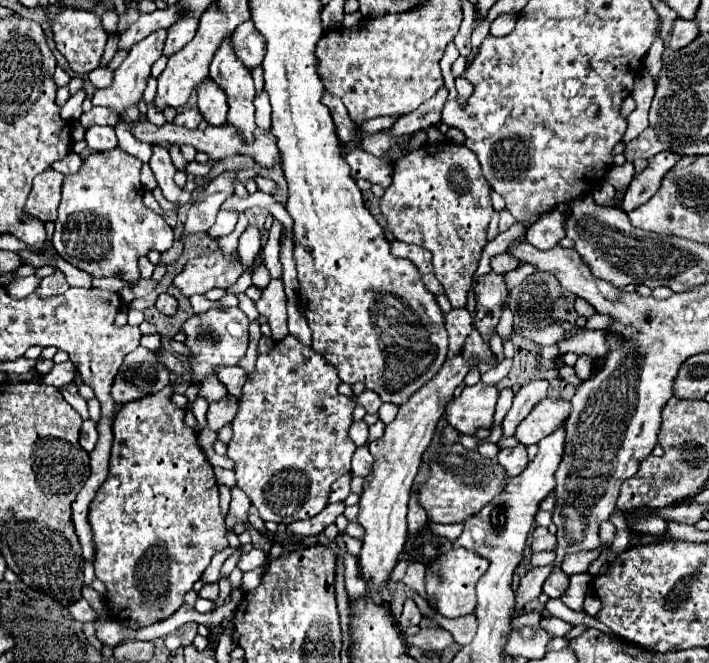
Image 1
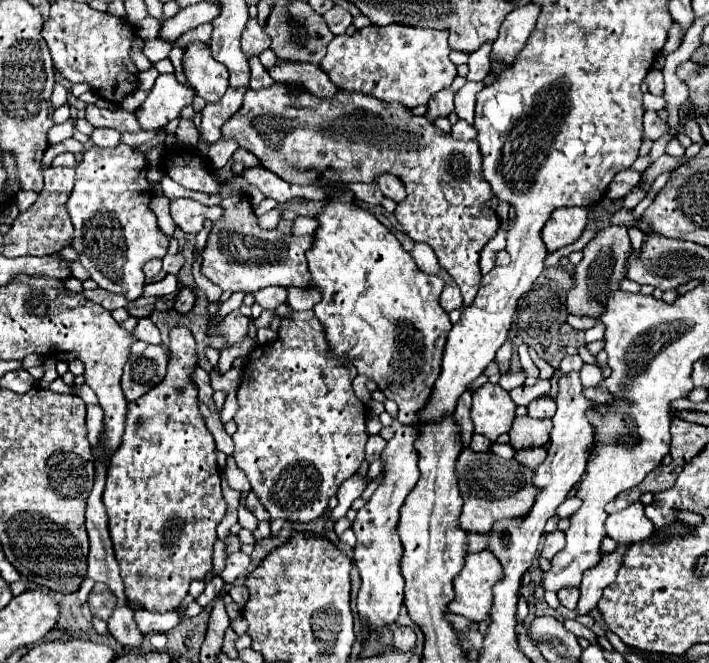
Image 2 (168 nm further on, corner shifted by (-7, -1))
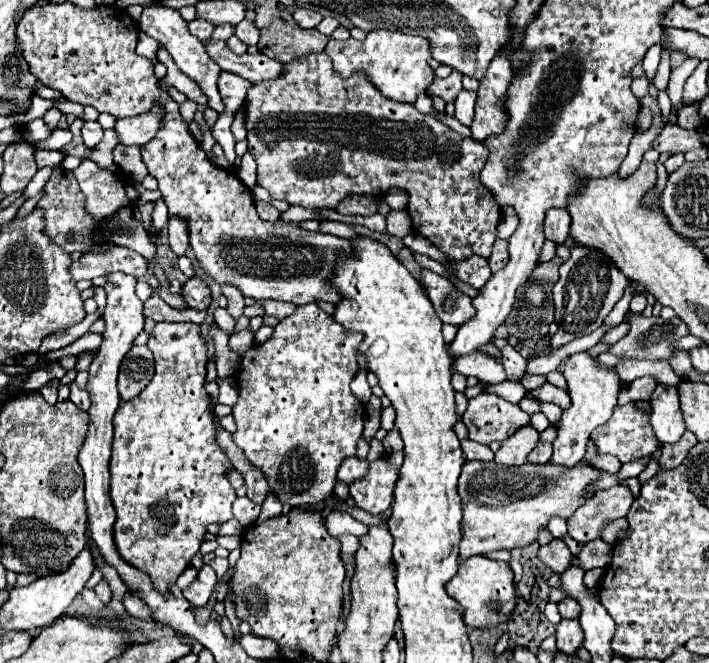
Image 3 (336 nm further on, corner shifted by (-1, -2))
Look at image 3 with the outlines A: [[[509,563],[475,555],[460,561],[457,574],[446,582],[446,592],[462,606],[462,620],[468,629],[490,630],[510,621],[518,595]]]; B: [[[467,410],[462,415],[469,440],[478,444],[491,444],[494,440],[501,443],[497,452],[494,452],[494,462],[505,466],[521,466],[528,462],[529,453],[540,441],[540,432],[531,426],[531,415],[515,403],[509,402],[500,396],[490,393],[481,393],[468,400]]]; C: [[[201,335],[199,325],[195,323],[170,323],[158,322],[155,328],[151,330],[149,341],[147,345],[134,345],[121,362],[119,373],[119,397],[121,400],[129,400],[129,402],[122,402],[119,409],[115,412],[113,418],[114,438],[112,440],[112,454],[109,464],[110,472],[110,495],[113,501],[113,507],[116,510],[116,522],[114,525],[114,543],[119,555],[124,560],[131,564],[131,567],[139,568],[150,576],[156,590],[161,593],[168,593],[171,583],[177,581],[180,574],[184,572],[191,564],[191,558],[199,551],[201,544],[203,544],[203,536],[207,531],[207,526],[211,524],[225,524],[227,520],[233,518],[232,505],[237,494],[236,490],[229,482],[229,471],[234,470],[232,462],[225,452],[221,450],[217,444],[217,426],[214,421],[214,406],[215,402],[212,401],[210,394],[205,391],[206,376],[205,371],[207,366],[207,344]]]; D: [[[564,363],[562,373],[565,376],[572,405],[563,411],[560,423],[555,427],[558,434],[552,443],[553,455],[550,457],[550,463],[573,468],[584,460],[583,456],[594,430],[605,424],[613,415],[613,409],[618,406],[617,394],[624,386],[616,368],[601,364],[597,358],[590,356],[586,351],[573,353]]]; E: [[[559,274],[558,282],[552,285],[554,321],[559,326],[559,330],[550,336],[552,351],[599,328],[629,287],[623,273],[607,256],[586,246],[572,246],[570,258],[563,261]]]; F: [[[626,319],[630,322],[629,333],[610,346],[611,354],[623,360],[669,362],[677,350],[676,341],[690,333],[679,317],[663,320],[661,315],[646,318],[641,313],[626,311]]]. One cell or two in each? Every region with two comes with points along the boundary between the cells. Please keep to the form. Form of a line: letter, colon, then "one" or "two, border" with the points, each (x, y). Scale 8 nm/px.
A: one
B: two, border (530, 426), (520, 427), (500, 442)
C: two, border (145, 345), (153, 356), (154, 373), (146, 386), (129, 400)
D: one
E: one
F: one

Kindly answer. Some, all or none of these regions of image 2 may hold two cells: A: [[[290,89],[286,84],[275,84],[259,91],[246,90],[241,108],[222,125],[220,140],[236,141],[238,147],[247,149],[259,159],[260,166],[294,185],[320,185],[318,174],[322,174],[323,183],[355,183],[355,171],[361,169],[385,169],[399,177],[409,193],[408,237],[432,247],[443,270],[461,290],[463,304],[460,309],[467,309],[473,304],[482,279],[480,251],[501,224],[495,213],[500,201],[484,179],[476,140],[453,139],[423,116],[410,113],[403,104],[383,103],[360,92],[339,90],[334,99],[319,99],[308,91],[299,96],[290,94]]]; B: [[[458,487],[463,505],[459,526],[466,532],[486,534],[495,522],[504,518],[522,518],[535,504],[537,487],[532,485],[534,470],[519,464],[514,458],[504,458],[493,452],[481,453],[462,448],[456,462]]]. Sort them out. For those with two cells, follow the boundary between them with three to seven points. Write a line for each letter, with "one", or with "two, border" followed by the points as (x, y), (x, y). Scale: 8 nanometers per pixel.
A: one
B: one

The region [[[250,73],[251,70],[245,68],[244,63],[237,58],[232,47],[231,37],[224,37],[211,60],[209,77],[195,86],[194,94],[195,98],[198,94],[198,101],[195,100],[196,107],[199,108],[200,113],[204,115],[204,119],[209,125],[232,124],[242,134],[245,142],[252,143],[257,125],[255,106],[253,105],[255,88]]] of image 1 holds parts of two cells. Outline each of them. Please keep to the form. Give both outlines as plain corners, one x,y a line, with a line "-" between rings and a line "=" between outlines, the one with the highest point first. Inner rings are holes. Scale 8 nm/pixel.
224,37
221,39
220,47
217,47
216,54
213,55
211,64
209,66
209,78
224,90
227,97
227,104
229,110
227,112
227,124
232,124
242,134
245,142
253,142
255,138
255,130
257,128
255,121
255,106
253,105
253,98
255,95
255,88
251,70
244,67
244,63
237,58
232,47
231,37
=
206,77
202,82
199,82
195,86
194,94
195,98
198,94
198,101
195,100
196,107
199,108
209,125
219,126
227,123
229,107
226,94
216,82
213,82
212,78

